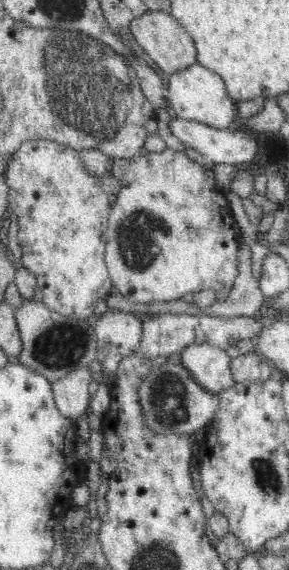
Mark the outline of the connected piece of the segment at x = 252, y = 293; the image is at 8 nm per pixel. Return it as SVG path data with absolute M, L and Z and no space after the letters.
M238 243L238 273L225 300L217 300L208 306L210 315L222 317L258 316L268 299L262 290L262 284L252 273L252 251L250 245Z

